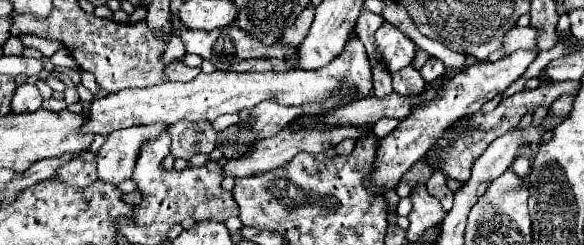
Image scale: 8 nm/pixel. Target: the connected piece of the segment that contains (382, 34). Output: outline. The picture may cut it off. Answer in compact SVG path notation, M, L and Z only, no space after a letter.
M384 23L376 31L376 47L382 57L382 65L390 73L396 73L398 69L410 65L414 59L414 53L416 53L414 43L404 33L400 33L396 27L392 27L390 23Z

